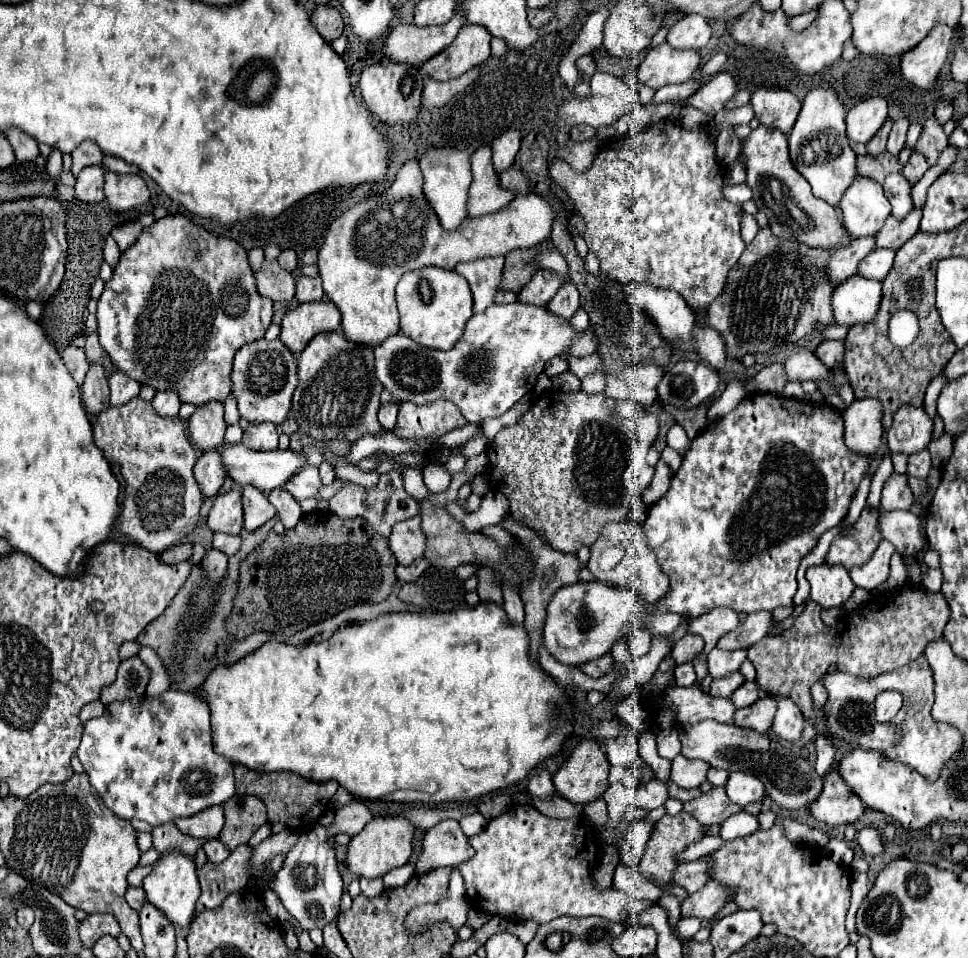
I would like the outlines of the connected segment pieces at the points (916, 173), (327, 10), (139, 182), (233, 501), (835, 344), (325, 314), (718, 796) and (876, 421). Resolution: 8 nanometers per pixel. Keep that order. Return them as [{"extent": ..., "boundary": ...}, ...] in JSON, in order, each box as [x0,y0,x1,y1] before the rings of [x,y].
[{"extent":[903,152,929,186],"boundary":[[[913,152],[911,158],[909,158],[909,162],[907,162],[907,166],[905,166],[905,170],[903,170],[903,176],[911,182],[911,186],[915,186],[923,178],[923,174],[927,172],[927,168],[929,168],[929,164],[923,160],[923,156],[919,156],[917,152]]]},{"extent":[309,6,343,40],"boundary":[[[317,6],[311,16],[309,16],[311,24],[317,28],[317,32],[327,40],[335,40],[341,36],[343,32],[343,20],[339,10],[335,10],[333,6]]]},{"extent":[105,170,149,212],"boundary":[[[105,170],[105,198],[111,210],[125,212],[145,204],[149,200],[149,188],[139,174],[115,174]]]},{"extent":[207,488,243,534],"boundary":[[[231,488],[215,498],[213,508],[207,518],[207,526],[213,532],[225,534],[239,534],[243,528],[243,504],[241,504],[241,490]]]},{"extent":[815,340,845,368],"boundary":[[[825,340],[817,346],[815,356],[827,366],[827,368],[837,368],[843,364],[843,354],[845,346],[841,340]]]},{"extent":[281,300,341,354],"boundary":[[[319,300],[319,302],[307,302],[307,304],[299,304],[295,310],[289,310],[281,322],[281,340],[283,344],[293,352],[299,354],[305,344],[319,332],[331,332],[337,330],[341,326],[341,314],[337,310],[337,306],[331,300]]]},{"extent":[685,788,743,824],"boundary":[[[713,788],[711,792],[701,794],[699,798],[685,804],[685,812],[689,812],[701,824],[721,824],[725,818],[741,810],[743,808],[739,804],[731,804],[731,800],[727,800],[723,788]]]},{"extent":[843,398,883,454],"boundary":[[[879,398],[853,400],[847,412],[843,412],[843,420],[845,420],[847,448],[851,448],[853,452],[875,454],[883,438],[881,400]]]}]

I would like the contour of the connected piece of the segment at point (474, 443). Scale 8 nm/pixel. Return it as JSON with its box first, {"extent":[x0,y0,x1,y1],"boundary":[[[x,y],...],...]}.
{"extent":[459,424,487,458],"boundary":[[[479,424],[479,430],[477,430],[477,434],[473,436],[473,438],[469,438],[461,448],[459,448],[459,454],[463,456],[463,458],[471,458],[471,456],[477,456],[477,454],[481,454],[481,452],[485,452],[485,448],[487,448],[487,438],[485,438],[485,434],[483,434],[483,428],[481,428],[481,424]]]}

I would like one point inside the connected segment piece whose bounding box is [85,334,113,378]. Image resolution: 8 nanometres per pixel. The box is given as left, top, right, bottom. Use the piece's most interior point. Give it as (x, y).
(96, 354)

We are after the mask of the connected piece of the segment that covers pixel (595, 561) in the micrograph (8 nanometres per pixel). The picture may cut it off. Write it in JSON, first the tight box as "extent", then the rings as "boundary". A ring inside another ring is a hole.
{"extent":[587,520,669,604],"boundary":[[[627,520],[605,524],[597,542],[591,546],[591,558],[587,568],[593,576],[611,586],[627,586],[643,596],[647,604],[657,604],[669,594],[669,578],[663,574],[657,558],[645,538],[645,530],[641,524],[633,524]]]}

